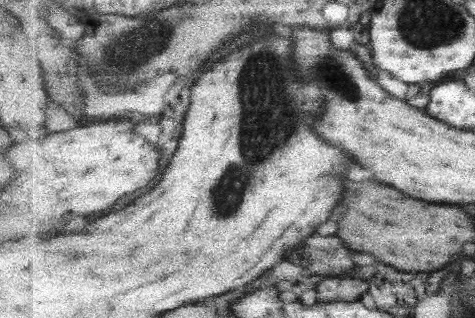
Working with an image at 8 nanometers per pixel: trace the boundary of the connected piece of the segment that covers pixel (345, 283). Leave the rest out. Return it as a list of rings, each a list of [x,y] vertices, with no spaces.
[[[335,277],[321,281],[318,286],[320,302],[357,302],[365,292],[370,292],[371,284],[364,278]]]

